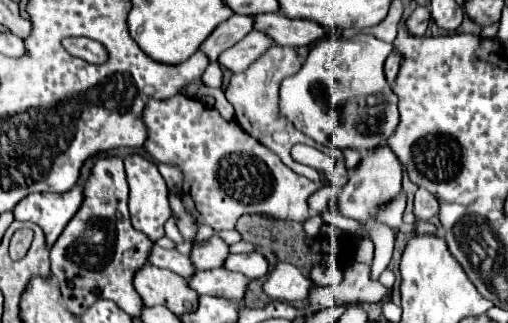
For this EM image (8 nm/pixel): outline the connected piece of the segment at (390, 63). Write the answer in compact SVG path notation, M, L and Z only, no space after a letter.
M393 52L393 54L385 60L384 72L387 80L389 80L389 84L393 84L395 76L397 76L397 72L399 72L399 62L401 62L401 56L399 56L397 52Z

